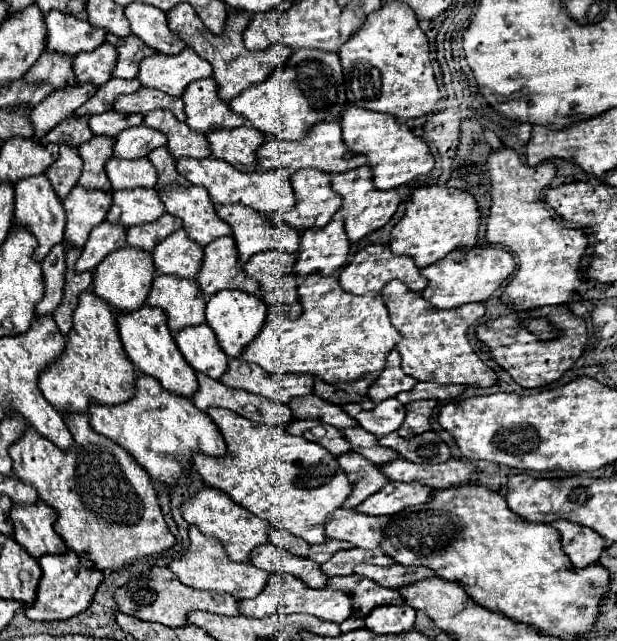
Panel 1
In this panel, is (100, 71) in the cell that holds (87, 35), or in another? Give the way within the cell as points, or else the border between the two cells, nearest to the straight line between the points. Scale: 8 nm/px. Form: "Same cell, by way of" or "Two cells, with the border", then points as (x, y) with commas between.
Two cells, with the border (72, 57), (80, 53), (92, 52), (106, 41)

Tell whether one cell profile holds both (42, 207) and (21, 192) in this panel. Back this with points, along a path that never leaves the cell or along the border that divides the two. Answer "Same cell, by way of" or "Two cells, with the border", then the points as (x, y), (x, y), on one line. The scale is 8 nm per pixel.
Same cell, by way of (39, 200)

